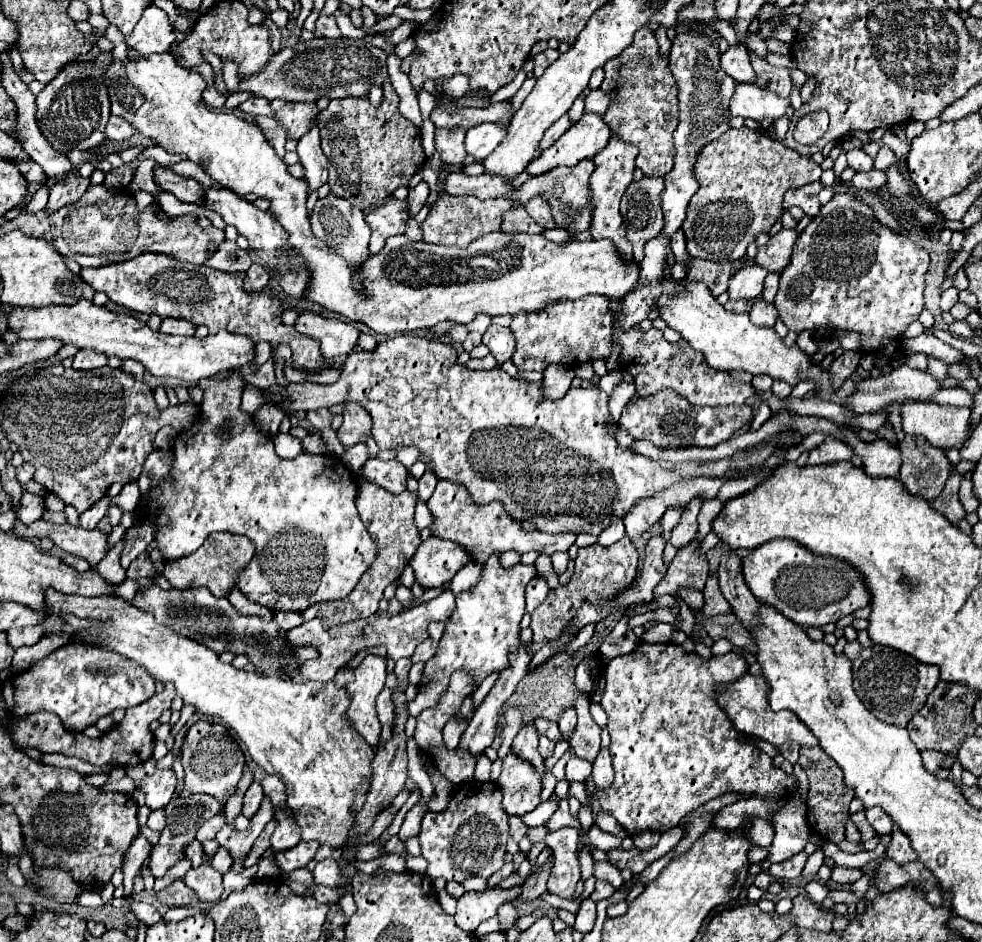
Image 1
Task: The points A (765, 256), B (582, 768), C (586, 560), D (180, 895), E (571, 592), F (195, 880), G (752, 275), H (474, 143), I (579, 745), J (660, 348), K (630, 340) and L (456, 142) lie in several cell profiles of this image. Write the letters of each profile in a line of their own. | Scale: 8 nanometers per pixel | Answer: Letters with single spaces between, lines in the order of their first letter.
A
B
C E
D
F
G
H
I
J K
L

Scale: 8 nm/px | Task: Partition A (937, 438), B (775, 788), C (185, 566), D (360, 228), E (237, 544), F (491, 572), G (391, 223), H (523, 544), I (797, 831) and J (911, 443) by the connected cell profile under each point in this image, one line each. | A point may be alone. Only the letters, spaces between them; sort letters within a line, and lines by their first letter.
A
B I
C E
D
F
G
H
J

